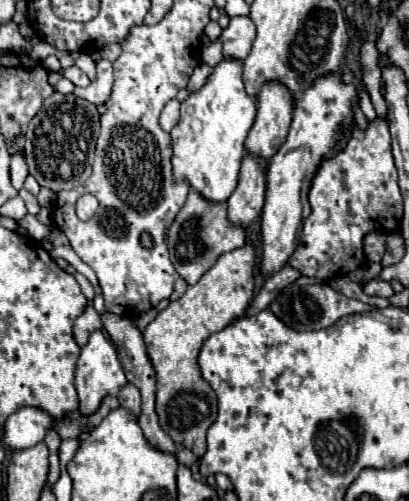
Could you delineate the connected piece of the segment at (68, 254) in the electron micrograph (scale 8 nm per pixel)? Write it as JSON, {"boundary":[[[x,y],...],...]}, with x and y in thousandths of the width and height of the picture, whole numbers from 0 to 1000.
{"boundary":[[[159,489],[159,493],[130,493],[120,505],[125,505],[130,517],[139,517],[139,513],[159,517],[159,521],[164,521],[169,529],[178,529],[193,545],[203,545],[222,565],[232,565],[232,545],[218,537],[218,529],[208,529],[208,525],[183,509],[183,501],[178,501],[169,489]]]}

